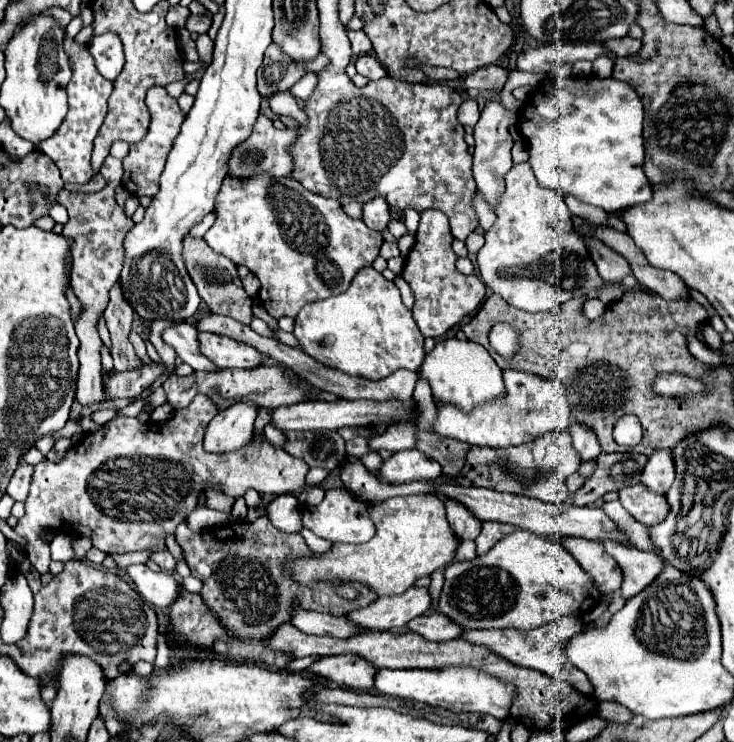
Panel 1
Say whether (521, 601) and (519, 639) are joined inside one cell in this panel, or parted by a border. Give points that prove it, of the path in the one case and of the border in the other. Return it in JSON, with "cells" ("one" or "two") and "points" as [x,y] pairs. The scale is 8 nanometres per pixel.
{"cells":"two","points":[[465,630],[505,628],[530,630],[537,629],[542,625],[551,623],[552,621],[555,621],[556,619],[561,619],[565,616],[581,616]]}

